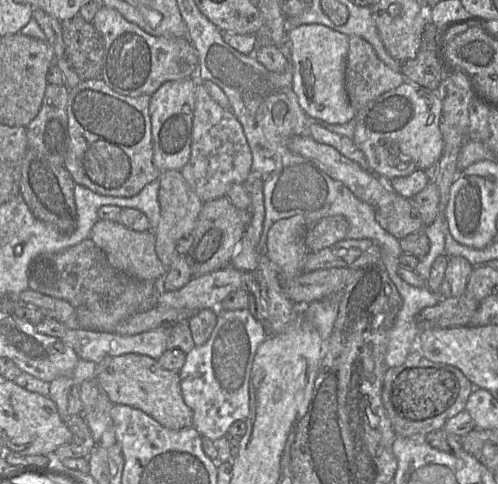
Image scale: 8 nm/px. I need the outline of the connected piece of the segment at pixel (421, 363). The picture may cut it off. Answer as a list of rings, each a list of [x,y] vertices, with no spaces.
[[[415,348],[402,365],[388,367],[384,381],[391,383],[392,403],[400,415],[410,420],[426,420],[443,413],[455,402],[459,394],[459,382],[443,366],[430,361]]]

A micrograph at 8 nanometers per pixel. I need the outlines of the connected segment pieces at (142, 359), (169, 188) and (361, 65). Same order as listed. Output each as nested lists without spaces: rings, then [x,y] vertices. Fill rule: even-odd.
[[[136,353],[107,356],[96,365],[100,389],[113,404],[142,410],[162,426],[171,430],[192,427],[192,410],[184,402],[179,372],[164,369],[157,360]]]
[[[168,170],[159,177],[158,201],[160,205],[160,220],[154,230],[156,238],[156,253],[163,266],[169,270],[176,256],[176,243],[186,234],[191,233],[197,217],[203,207],[203,201],[191,190],[181,171]]]
[[[356,35],[348,38],[345,90],[351,106],[358,111],[373,99],[399,87],[406,79],[402,73],[385,65],[369,42]]]

